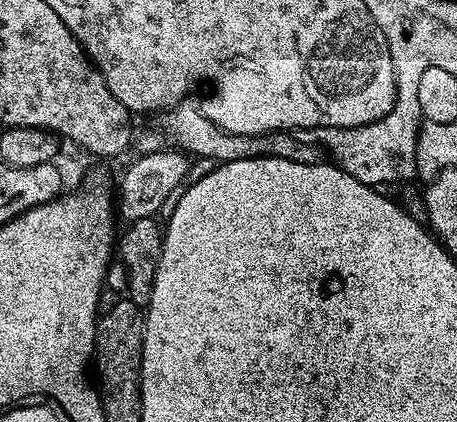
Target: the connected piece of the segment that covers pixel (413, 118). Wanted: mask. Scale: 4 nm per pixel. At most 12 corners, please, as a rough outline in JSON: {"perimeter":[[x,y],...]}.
{"perimeter":[[419,90],[355,128],[302,130],[374,188],[418,177]]}

